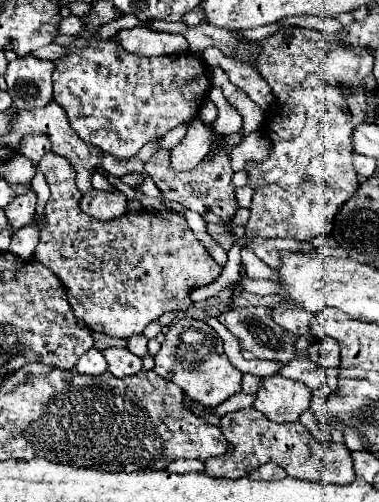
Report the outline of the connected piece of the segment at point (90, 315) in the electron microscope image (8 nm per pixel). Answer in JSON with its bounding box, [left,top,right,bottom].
[35,153,221,339]

